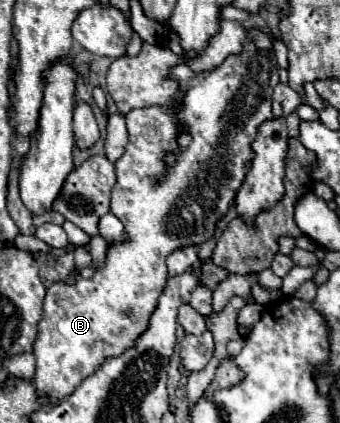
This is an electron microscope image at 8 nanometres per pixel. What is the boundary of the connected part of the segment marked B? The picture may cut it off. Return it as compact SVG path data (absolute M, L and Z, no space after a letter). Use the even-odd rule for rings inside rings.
M250 30L242 54L228 56L220 68L198 76L184 92L182 100L170 100L162 106L136 108L126 114L128 146L124 156L116 162L118 182L112 190L110 202L110 212L124 224L126 240L108 246L106 260L92 278L86 280L78 276L74 286L64 282L48 286L44 314L32 346L36 358L36 374L32 382L40 398L56 398L56 402L62 402L84 378L94 374L106 358L126 352L146 332L150 314L156 310L158 298L168 280L168 254L178 248L208 242L216 232L218 220L234 202L238 186L242 186L246 170L250 170L250 162L254 158L250 142L254 142L258 126L272 118L272 90L278 82L280 78L272 38L264 36L260 30ZM182 132L190 132L192 136L186 150L180 150L176 142ZM170 152L176 154L178 160L172 166L164 166L164 154Z

